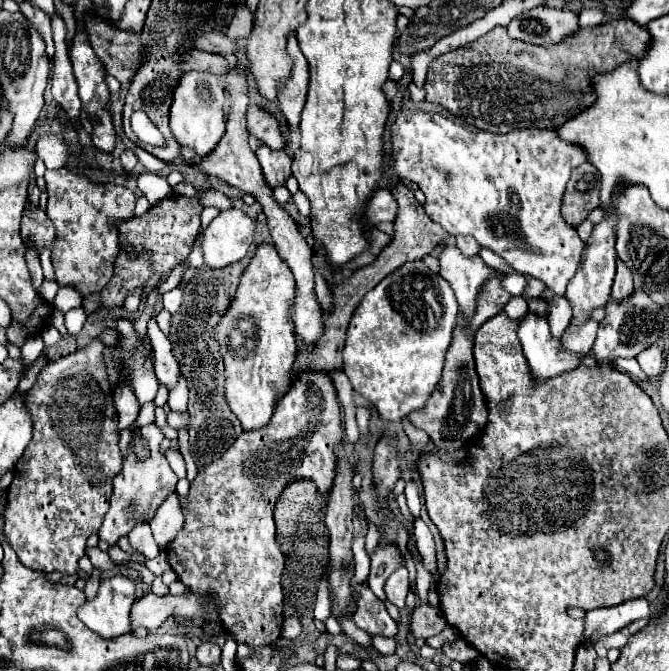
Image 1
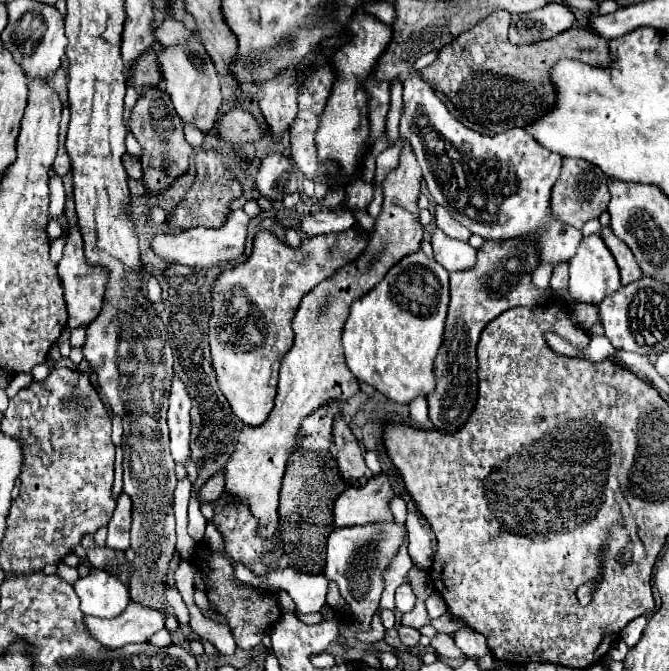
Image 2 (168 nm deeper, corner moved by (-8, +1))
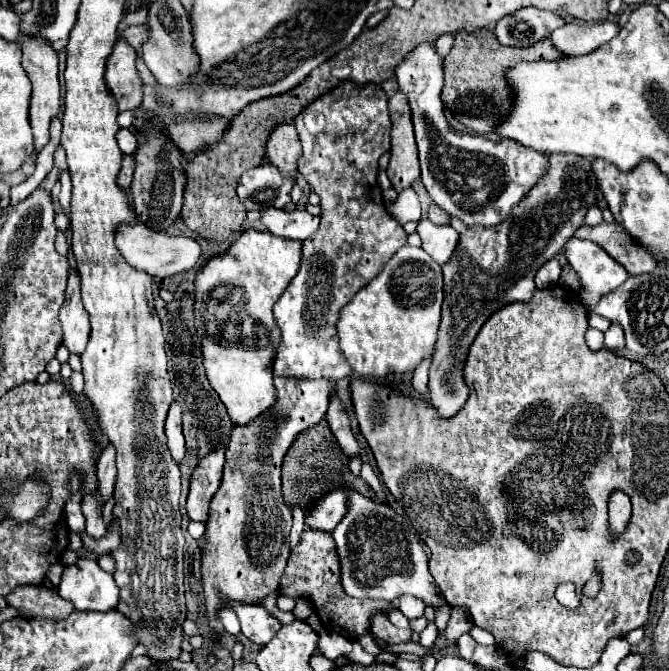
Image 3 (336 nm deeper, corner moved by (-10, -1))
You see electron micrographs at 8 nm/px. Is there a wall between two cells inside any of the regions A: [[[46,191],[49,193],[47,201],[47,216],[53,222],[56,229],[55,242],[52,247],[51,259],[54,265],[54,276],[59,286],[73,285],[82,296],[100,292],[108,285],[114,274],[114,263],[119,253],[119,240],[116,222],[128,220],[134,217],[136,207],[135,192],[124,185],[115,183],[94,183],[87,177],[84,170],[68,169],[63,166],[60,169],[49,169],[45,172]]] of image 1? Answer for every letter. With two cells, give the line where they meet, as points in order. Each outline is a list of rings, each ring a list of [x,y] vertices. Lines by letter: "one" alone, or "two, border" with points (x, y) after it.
A: one

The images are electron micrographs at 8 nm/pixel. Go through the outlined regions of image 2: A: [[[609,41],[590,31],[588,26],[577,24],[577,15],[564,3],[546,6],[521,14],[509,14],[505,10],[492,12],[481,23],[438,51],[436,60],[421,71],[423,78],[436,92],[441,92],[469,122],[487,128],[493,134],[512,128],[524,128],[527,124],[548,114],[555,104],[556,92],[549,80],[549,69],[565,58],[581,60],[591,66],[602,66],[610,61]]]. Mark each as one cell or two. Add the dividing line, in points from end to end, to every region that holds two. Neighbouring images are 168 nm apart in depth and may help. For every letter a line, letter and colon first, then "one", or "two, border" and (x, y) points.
A: two, border (511, 15), (507, 38), (513, 44), (548, 39), (576, 24)

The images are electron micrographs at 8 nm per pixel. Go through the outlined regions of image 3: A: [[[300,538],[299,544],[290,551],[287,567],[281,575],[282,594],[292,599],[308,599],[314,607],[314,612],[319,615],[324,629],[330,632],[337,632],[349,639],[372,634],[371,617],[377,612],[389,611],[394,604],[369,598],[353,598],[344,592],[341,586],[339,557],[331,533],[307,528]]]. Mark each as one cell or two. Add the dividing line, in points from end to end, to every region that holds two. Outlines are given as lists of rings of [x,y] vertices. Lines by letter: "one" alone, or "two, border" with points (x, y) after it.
A: one

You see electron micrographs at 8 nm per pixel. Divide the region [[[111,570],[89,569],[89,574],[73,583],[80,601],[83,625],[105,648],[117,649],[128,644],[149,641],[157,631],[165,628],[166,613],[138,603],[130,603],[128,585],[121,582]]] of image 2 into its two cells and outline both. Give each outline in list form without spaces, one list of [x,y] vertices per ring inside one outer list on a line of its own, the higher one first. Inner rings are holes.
[[[89,569],[89,574],[73,583],[80,601],[82,615],[113,619],[130,604],[128,585],[121,582],[111,570]]]
[[[130,603],[121,615],[113,619],[99,619],[83,615],[83,625],[105,648],[117,649],[128,644],[149,641],[157,631],[165,628],[166,613],[138,603]]]

